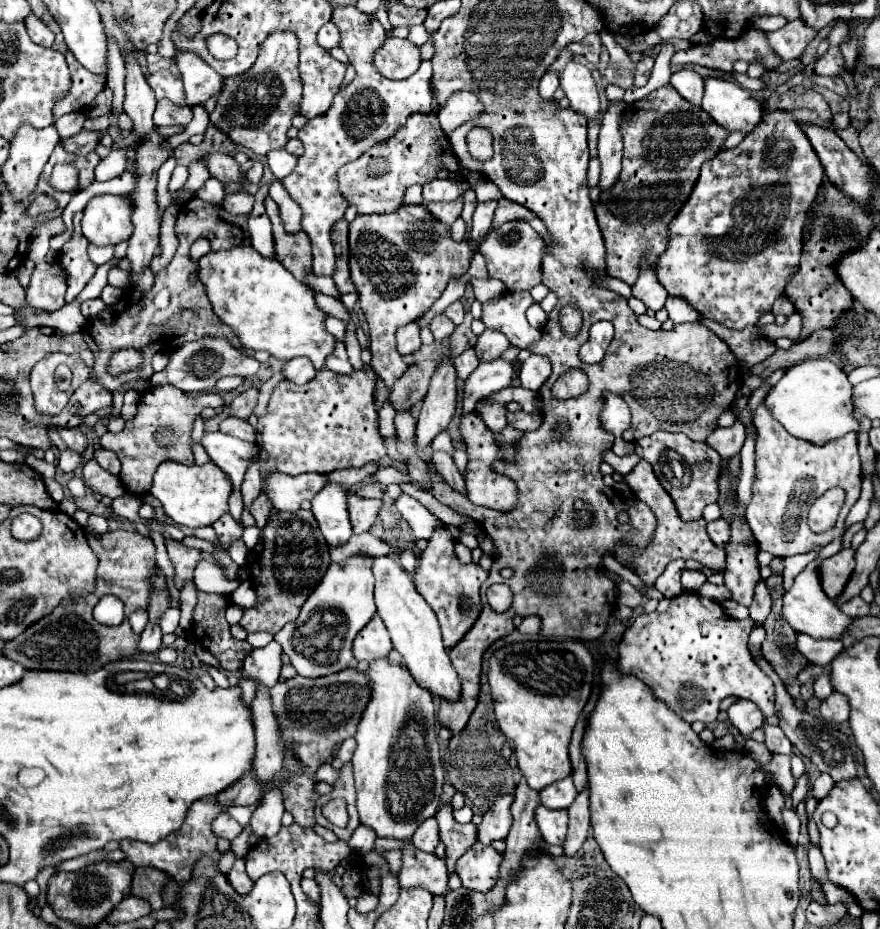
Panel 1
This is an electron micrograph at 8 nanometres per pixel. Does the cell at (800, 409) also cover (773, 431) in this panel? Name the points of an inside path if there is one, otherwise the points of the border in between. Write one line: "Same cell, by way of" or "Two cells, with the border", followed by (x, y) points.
Two cells, with the border (763, 404), (766, 406), (766, 409), (769, 409), (772, 417), (775, 417), (787, 429), (788, 433), (806, 441)

